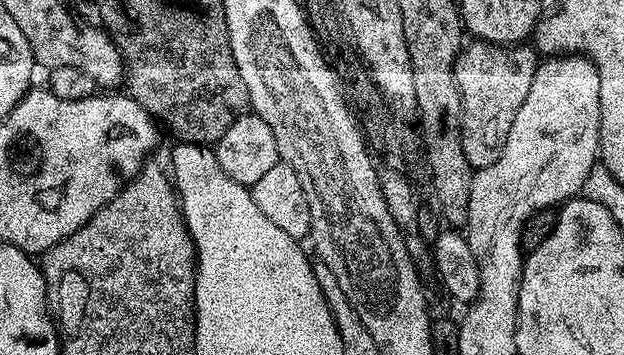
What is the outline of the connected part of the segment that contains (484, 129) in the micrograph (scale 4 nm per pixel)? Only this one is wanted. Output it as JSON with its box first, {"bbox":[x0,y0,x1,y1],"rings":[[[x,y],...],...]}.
{"bbox":[454,39,538,170],"rings":[[[478,39],[468,43],[456,56],[454,74],[464,107],[462,150],[466,150],[466,162],[470,162],[475,170],[490,166],[498,154],[502,154],[506,134],[510,134],[510,125],[514,123],[522,102],[526,102],[530,82],[534,82],[538,53],[532,46],[487,44],[485,40]]]}

